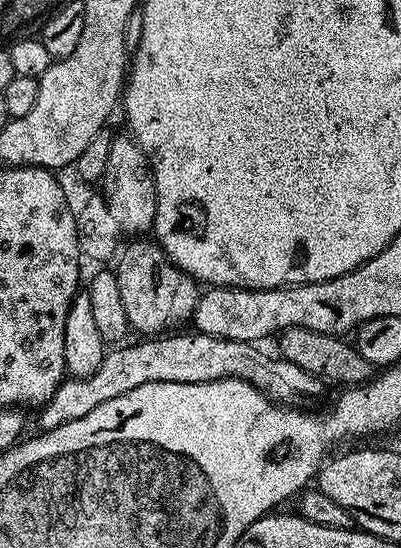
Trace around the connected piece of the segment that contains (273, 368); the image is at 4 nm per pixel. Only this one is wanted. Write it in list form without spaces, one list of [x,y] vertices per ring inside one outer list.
[[[181,330],[176,334],[162,334],[156,338],[138,339],[138,344],[126,343],[124,346],[117,346],[114,350],[106,351],[103,362],[95,374],[80,378],[66,378],[55,390],[55,394],[45,401],[41,412],[41,432],[50,432],[67,422],[75,422],[75,418],[83,418],[83,414],[91,414],[95,406],[103,406],[103,402],[111,402],[111,398],[119,398],[119,394],[127,394],[127,390],[135,390],[135,386],[147,386],[147,382],[215,382],[226,380],[232,376],[236,380],[246,380],[249,384],[255,385],[263,395],[275,401],[276,404],[286,406],[305,406],[308,400],[317,400],[324,394],[327,388],[326,381],[319,376],[312,376],[305,372],[295,362],[287,362],[280,358],[268,356],[260,352],[256,343],[235,342],[227,338],[215,338],[211,334],[203,334],[196,330]]]

